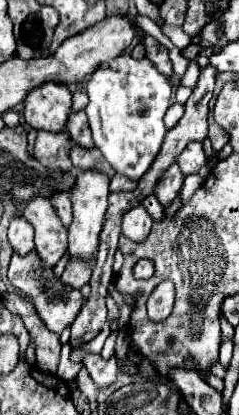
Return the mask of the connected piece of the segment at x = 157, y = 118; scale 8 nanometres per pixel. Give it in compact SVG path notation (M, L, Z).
M122 55L102 63L92 73L86 85L86 93L90 97L86 115L94 145L102 151L104 159L114 167L116 173L122 173L132 181L140 181L154 163L166 135L162 119L170 107L172 95L168 79L158 73L148 59L136 61Z

